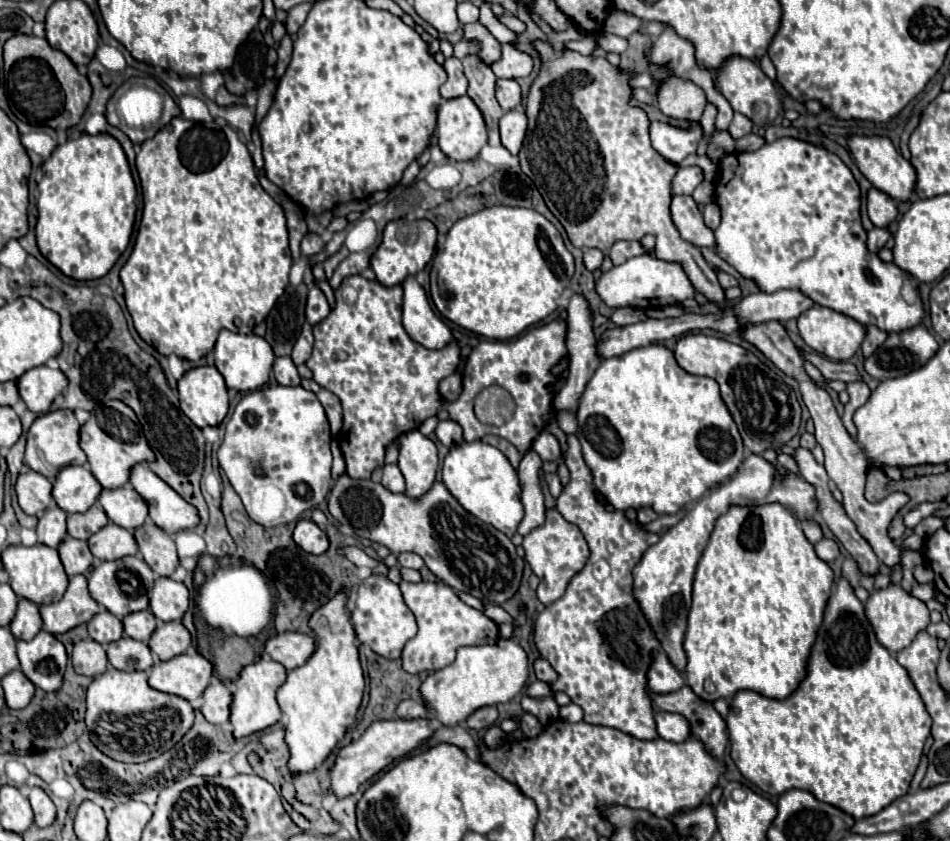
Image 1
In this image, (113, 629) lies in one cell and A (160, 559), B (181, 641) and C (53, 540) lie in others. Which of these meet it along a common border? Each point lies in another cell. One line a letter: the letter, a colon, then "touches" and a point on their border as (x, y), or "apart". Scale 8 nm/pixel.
A: apart
B: apart
C: apart

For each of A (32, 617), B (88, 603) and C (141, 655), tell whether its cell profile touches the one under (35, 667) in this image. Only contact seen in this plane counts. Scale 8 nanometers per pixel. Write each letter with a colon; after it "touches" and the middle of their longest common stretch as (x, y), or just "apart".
A: touches (31, 638)
B: touches (49, 632)
C: apart

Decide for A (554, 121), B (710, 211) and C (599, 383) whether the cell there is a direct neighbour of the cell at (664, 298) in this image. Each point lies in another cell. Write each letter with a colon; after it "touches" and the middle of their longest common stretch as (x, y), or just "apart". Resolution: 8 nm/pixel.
A: touches (678, 264)
B: apart
C: apart

